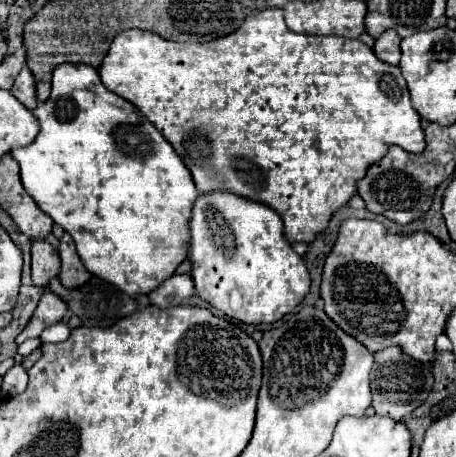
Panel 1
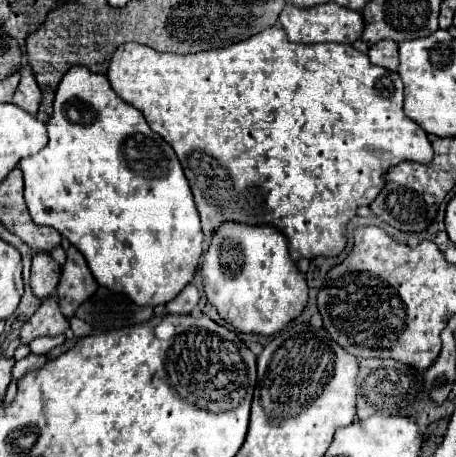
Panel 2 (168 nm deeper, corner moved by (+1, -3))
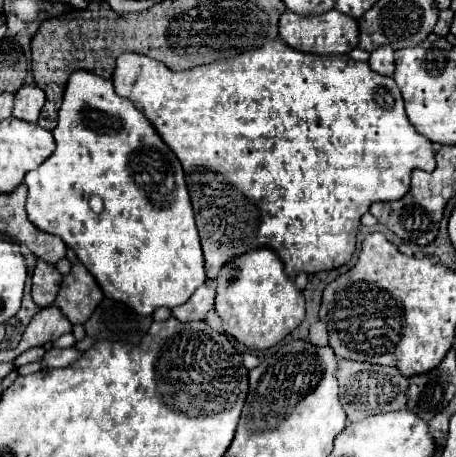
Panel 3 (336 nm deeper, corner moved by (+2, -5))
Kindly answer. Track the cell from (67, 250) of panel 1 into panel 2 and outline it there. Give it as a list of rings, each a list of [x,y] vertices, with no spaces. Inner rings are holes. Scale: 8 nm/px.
[[[70,247],[66,251],[66,255],[68,255],[68,259],[62,269],[56,297],[58,297],[62,313],[66,317],[72,317],[76,313],[76,309],[96,293],[98,283],[92,275],[84,255],[76,247]]]

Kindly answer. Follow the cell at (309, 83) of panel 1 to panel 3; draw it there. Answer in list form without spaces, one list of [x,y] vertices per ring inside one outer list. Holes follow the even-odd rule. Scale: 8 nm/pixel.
[[[275,39],[257,51],[241,53],[233,59],[225,59],[221,63],[205,63],[203,67],[193,67],[187,71],[171,71],[165,63],[159,63],[157,59],[151,59],[147,55],[125,51],[117,59],[117,67],[113,73],[113,85],[115,91],[133,101],[133,105],[153,123],[161,139],[171,147],[171,151],[177,155],[177,159],[183,165],[185,181],[189,187],[191,203],[195,209],[195,221],[201,237],[203,257],[205,257],[205,271],[207,277],[215,279],[221,265],[231,261],[233,257],[247,253],[257,247],[269,247],[273,249],[283,265],[285,273],[295,279],[297,273],[317,273],[323,269],[333,269],[339,265],[345,265],[351,255],[355,253],[355,233],[359,229],[359,219],[363,213],[369,211],[371,203],[375,201],[393,201],[403,197],[409,191],[411,183],[411,171],[423,169],[433,171],[435,169],[435,153],[431,147],[431,141],[415,131],[415,127],[409,123],[403,99],[399,93],[399,87],[393,77],[383,77],[363,61],[353,61],[349,55],[315,55],[315,53],[303,53],[297,49],[291,49],[281,39]]]

